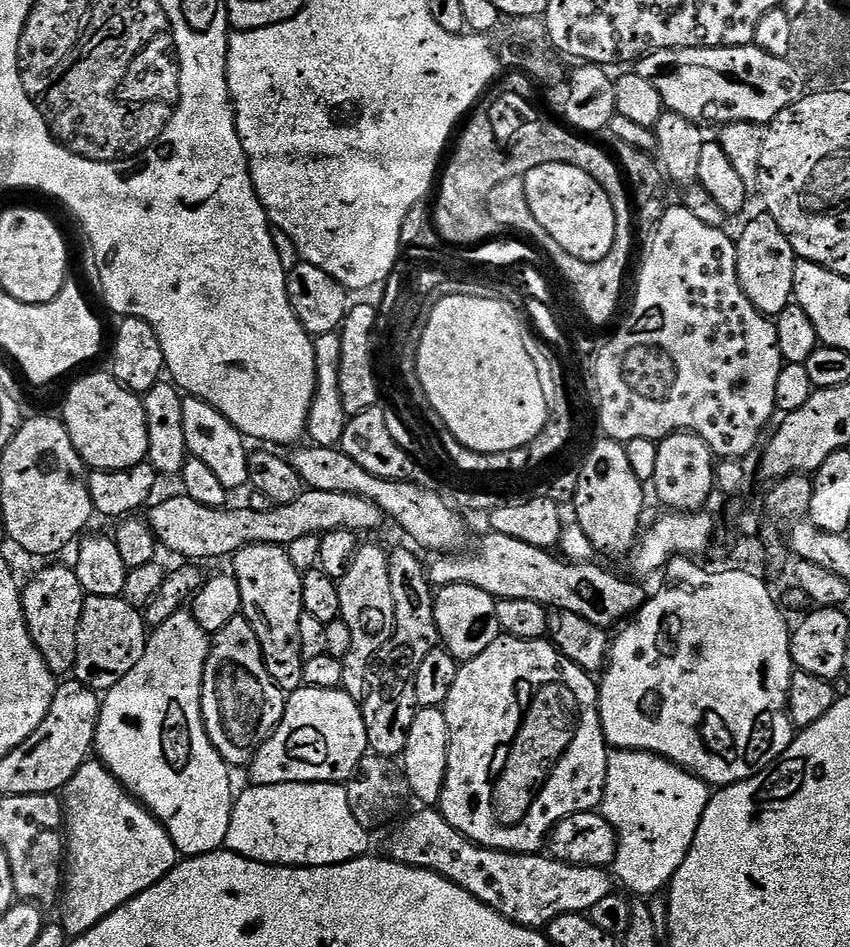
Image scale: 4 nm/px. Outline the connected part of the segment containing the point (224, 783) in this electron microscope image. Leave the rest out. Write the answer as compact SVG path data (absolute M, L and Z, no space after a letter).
M181 610L174 613L162 626L158 626L148 637L148 645L142 654L142 659L138 661L138 666L122 678L111 690L103 693L102 703L100 705L100 717L97 720L96 740L94 745L95 755L101 764L104 764L110 770L116 781L121 784L135 798L139 800L145 808L151 812L154 818L170 834L174 842L177 853L181 857L191 858L194 856L205 856L211 852L219 852L224 848L226 842L226 830L230 830L230 818L232 817L232 806L234 803L234 791L232 792L232 776L230 766L218 754L218 750L210 742L208 732L204 729L204 719L200 713L200 691L204 681L204 667L208 657L208 646L210 643L209 633L206 633L194 622L191 611Z

